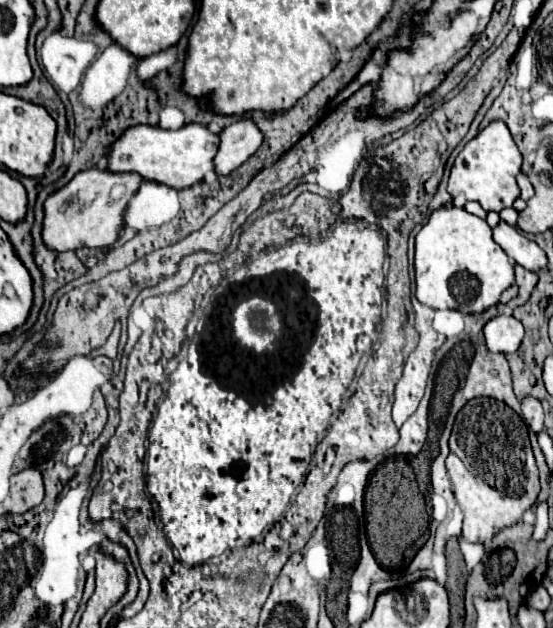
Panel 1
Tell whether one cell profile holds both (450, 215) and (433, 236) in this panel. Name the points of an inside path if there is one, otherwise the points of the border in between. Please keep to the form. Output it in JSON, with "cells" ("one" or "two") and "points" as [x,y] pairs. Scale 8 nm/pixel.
{"cells":"one","points":[[441,225]]}

